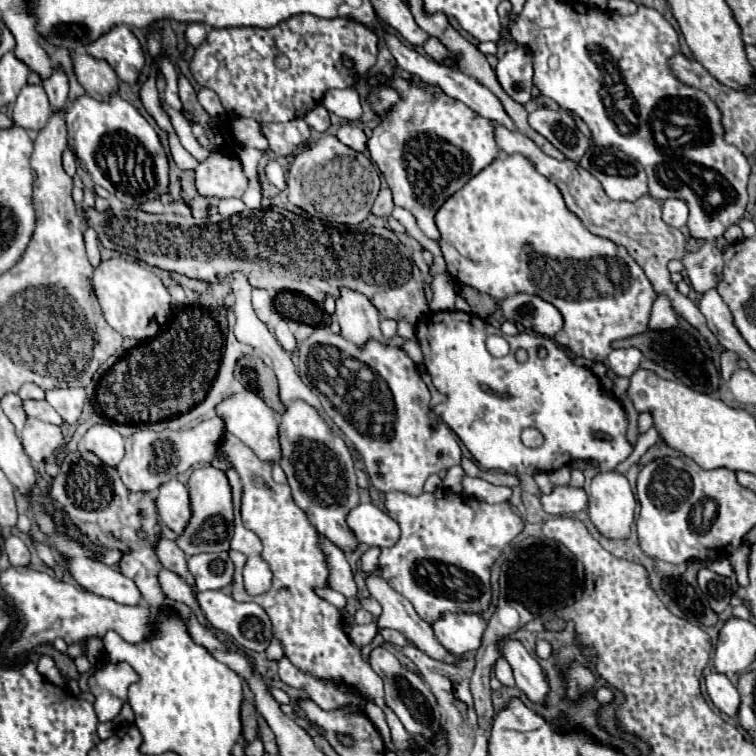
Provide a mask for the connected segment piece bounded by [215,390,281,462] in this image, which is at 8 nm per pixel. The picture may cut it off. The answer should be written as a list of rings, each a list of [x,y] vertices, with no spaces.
[[[241,390],[231,396],[227,396],[221,404],[217,404],[217,416],[225,422],[225,430],[237,436],[241,442],[245,442],[261,460],[279,462],[281,450],[277,440],[277,420],[273,416],[273,410],[251,390]]]

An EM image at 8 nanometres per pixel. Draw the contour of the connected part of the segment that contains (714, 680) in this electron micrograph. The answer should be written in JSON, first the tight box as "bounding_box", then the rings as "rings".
{"bounding_box":[705,672,739,716],"rings":[[[709,672],[705,676],[705,686],[709,692],[709,698],[713,700],[713,704],[725,712],[727,716],[735,716],[737,708],[739,708],[739,694],[735,690],[735,686],[729,682],[727,676],[723,676],[721,672]]]}

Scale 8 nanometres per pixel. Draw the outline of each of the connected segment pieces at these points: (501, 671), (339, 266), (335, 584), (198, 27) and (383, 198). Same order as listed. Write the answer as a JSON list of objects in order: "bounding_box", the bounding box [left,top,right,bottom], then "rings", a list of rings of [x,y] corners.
[{"bounding_box":[495,658,515,686],"rings":[[[499,658],[497,662],[495,662],[495,676],[497,676],[497,680],[501,682],[501,684],[507,684],[507,686],[515,686],[515,680],[513,680],[513,674],[511,674],[511,666],[507,664],[507,660],[505,658]]]},{"bounding_box":[87,208,429,322],"rings":[[[95,208],[87,210],[89,224],[97,230],[97,236],[105,248],[125,252],[133,258],[139,258],[151,266],[159,266],[163,270],[181,272],[189,278],[199,278],[207,282],[217,282],[227,278],[233,270],[241,270],[251,286],[259,288],[273,288],[273,290],[293,290],[309,300],[321,304],[323,296],[331,292],[333,296],[339,294],[339,286],[349,286],[365,294],[377,310],[393,320],[407,318],[409,322],[417,322],[417,316],[429,312],[421,272],[415,266],[411,252],[399,240],[399,236],[385,228],[341,228],[339,224],[329,224],[325,220],[295,214],[283,208],[267,208],[267,210],[245,210],[243,214],[235,214],[231,218],[223,218],[217,212],[209,220],[201,220],[199,224],[195,218],[185,218],[177,214],[145,214],[135,208],[111,208],[107,214],[99,214]]]},{"bounding_box":[319,536,357,600],"rings":[[[319,536],[319,544],[323,548],[325,562],[329,568],[329,586],[341,592],[347,600],[357,598],[357,586],[355,586],[355,580],[353,580],[353,574],[351,574],[349,562],[345,560],[343,550],[331,544],[331,540],[327,540],[325,536]]]},{"bounding_box":[185,24,207,46],"rings":[[[189,24],[185,36],[187,36],[189,44],[199,46],[205,40],[205,36],[207,36],[207,26],[205,24]]]},{"bounding_box":[371,188,393,216],"rings":[[[383,188],[383,190],[379,192],[373,208],[371,208],[371,214],[375,214],[375,216],[387,216],[387,214],[391,214],[391,210],[393,210],[391,190],[389,190],[389,188]]]}]

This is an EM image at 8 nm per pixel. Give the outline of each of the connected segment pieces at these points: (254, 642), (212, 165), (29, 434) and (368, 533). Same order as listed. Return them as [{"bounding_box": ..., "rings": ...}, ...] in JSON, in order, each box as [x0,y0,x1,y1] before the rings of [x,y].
[{"bounding_box":[197,590,273,652],"rings":[[[207,590],[207,592],[197,592],[197,604],[205,614],[205,620],[211,628],[229,634],[239,646],[243,646],[245,650],[251,652],[265,652],[265,648],[269,646],[269,640],[273,636],[271,630],[271,620],[267,616],[267,612],[263,612],[263,608],[259,604],[245,604],[245,602],[235,602],[231,596],[223,594],[221,590]]]},{"bounding_box":[195,150,249,198],"rings":[[[217,150],[197,166],[195,186],[205,198],[241,198],[249,180],[241,160],[231,150]]]},{"bounding_box":[21,418,63,462],"rings":[[[27,418],[25,428],[21,432],[21,442],[27,456],[33,462],[43,462],[51,458],[57,448],[63,446],[63,434],[61,434],[61,428],[55,424]]]},{"bounding_box":[347,504,399,548],"rings":[[[359,504],[355,506],[349,516],[347,516],[347,526],[351,528],[351,532],[355,534],[357,542],[365,542],[367,546],[379,546],[379,548],[389,548],[399,540],[399,526],[397,522],[383,514],[375,504]]]}]

